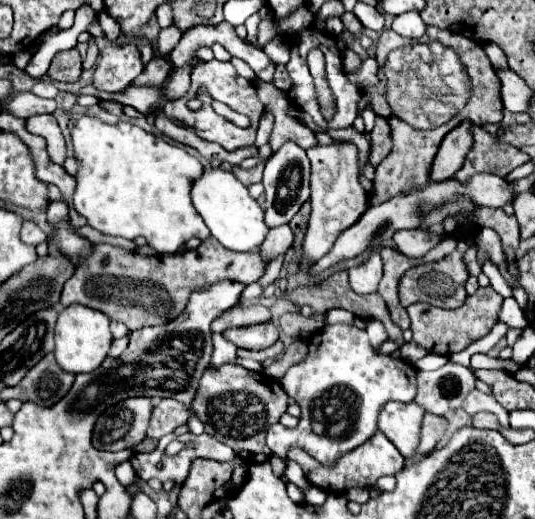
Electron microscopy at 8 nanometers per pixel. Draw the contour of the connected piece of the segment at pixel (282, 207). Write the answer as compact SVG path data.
M283 144L281 150L277 150L273 156L269 156L263 172L263 186L265 186L265 224L269 228L289 224L291 218L299 212L299 208L307 202L309 198L309 174L311 174L311 164L307 160L307 154L303 148L297 144Z

